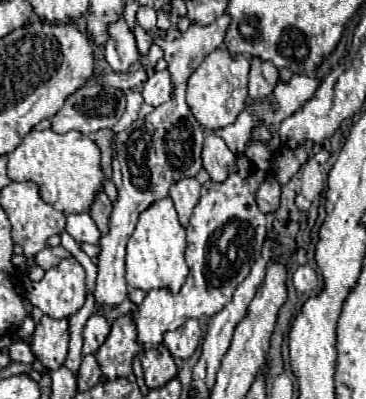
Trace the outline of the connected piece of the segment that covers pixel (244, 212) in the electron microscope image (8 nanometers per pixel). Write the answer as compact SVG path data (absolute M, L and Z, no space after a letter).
M277 127L273 131L273 147L247 147L245 149L261 149L261 163L247 159L245 153L237 157L237 171L229 175L225 183L207 181L201 187L201 199L195 207L191 223L187 227L187 251L185 261L189 261L189 277L177 295L169 295L169 291L149 291L145 301L139 305L135 315L137 327L137 343L149 351L157 349L163 343L163 335L167 331L179 329L187 319L211 317L225 303L229 303L237 285L247 277L253 259L261 253L261 245L267 235L267 217L257 209L253 193L257 185L271 175L275 149L279 149Z

